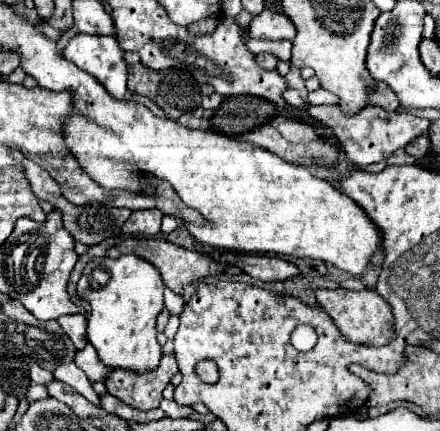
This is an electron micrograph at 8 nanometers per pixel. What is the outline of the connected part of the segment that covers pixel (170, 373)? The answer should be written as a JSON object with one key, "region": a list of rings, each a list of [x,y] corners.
{"region":[[[167,354],[161,358],[157,370],[149,370],[145,374],[125,374],[125,370],[111,370],[103,384],[111,396],[119,398],[127,406],[137,410],[155,410],[163,400],[161,392],[177,372],[179,368],[175,354]]]}

